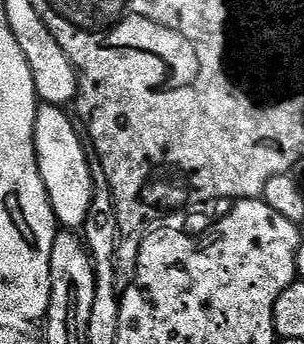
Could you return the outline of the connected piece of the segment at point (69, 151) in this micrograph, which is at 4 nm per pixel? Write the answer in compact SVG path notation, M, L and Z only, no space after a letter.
M42 103L36 109L35 150L39 171L46 184L48 198L54 209L56 221L63 227L80 229L94 203L93 166L85 154L85 148L77 130L65 110L55 104Z

